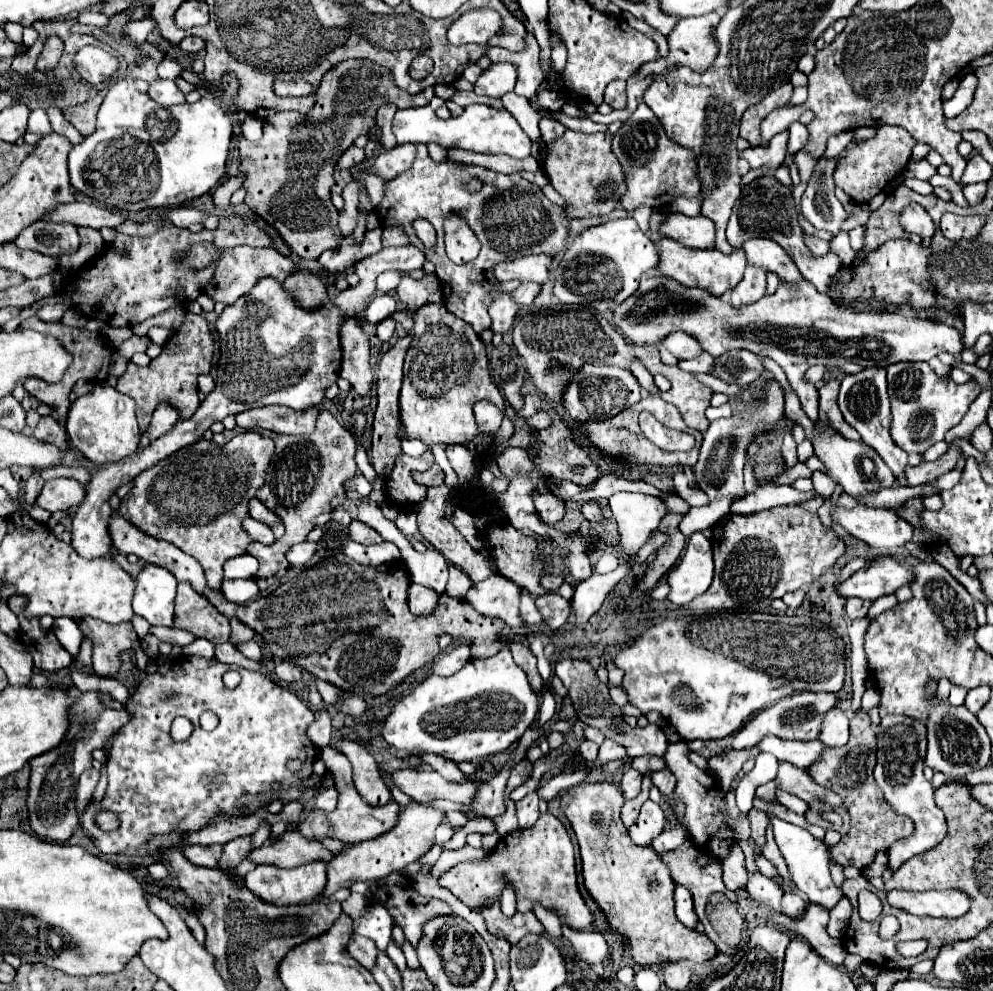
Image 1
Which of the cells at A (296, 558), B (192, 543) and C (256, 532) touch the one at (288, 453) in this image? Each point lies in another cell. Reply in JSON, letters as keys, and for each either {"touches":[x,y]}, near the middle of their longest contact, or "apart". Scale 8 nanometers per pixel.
{"A":{"touches":[288,550]},"B":{"touches":[270,463]},"C":{"touches":[263,543]}}

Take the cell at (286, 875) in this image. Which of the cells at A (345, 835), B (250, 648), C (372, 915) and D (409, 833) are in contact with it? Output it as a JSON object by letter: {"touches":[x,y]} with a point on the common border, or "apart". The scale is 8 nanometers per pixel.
{"A":"apart","B":"apart","C":"apart","D":{"touches":[325,883]}}

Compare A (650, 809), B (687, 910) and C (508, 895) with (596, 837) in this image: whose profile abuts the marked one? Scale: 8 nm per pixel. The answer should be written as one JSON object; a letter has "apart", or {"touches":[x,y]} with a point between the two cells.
{"A":{"touches":[633,841]},"B":{"touches":[673,908]},"C":"apart"}

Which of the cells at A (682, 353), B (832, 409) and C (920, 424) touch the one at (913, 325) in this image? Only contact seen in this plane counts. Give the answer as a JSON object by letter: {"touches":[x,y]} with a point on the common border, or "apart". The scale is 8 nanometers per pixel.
{"A":{"touches":[688,335]},"B":{"touches":[817,403]},"C":{"touches":[906,360]}}

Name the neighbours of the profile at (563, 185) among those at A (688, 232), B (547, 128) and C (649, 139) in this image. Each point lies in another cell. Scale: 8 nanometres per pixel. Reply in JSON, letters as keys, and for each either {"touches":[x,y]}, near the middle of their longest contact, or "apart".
{"A":"apart","B":{"touches":[556,138]},"C":{"touches":[621,168]}}

